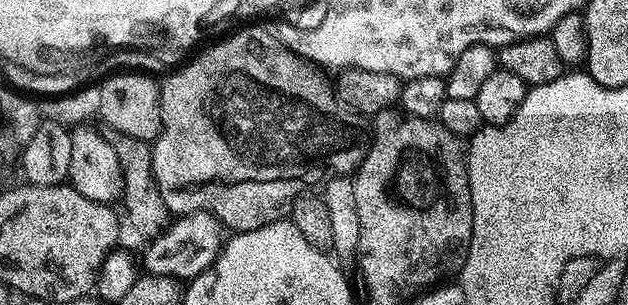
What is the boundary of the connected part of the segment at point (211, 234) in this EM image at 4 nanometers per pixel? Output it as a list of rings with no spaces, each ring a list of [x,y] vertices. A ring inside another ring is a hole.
[[[184,213],[176,216],[162,233],[146,242],[143,265],[147,269],[144,270],[152,277],[196,277],[218,259],[224,240],[225,226],[212,213]]]

